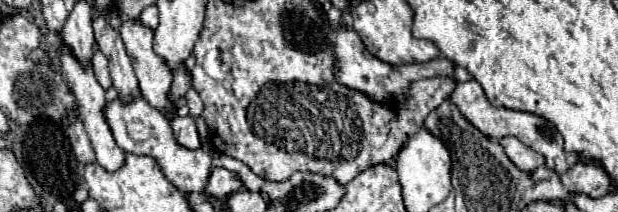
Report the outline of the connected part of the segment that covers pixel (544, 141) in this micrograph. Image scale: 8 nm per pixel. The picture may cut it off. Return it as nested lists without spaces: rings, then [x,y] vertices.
[[[475,79],[465,81],[465,83],[457,83],[449,101],[453,101],[453,105],[457,105],[457,109],[463,113],[463,117],[469,119],[481,133],[489,135],[491,139],[503,139],[503,137],[511,137],[511,135],[517,137],[519,141],[523,141],[525,145],[529,145],[531,149],[541,153],[547,161],[547,167],[557,171],[557,173],[565,173],[567,169],[571,169],[579,161],[577,153],[567,153],[563,149],[563,137],[549,121],[545,121],[543,117],[533,115],[533,113],[513,111],[513,109],[505,109],[505,107],[493,107],[487,101],[481,85]]]

